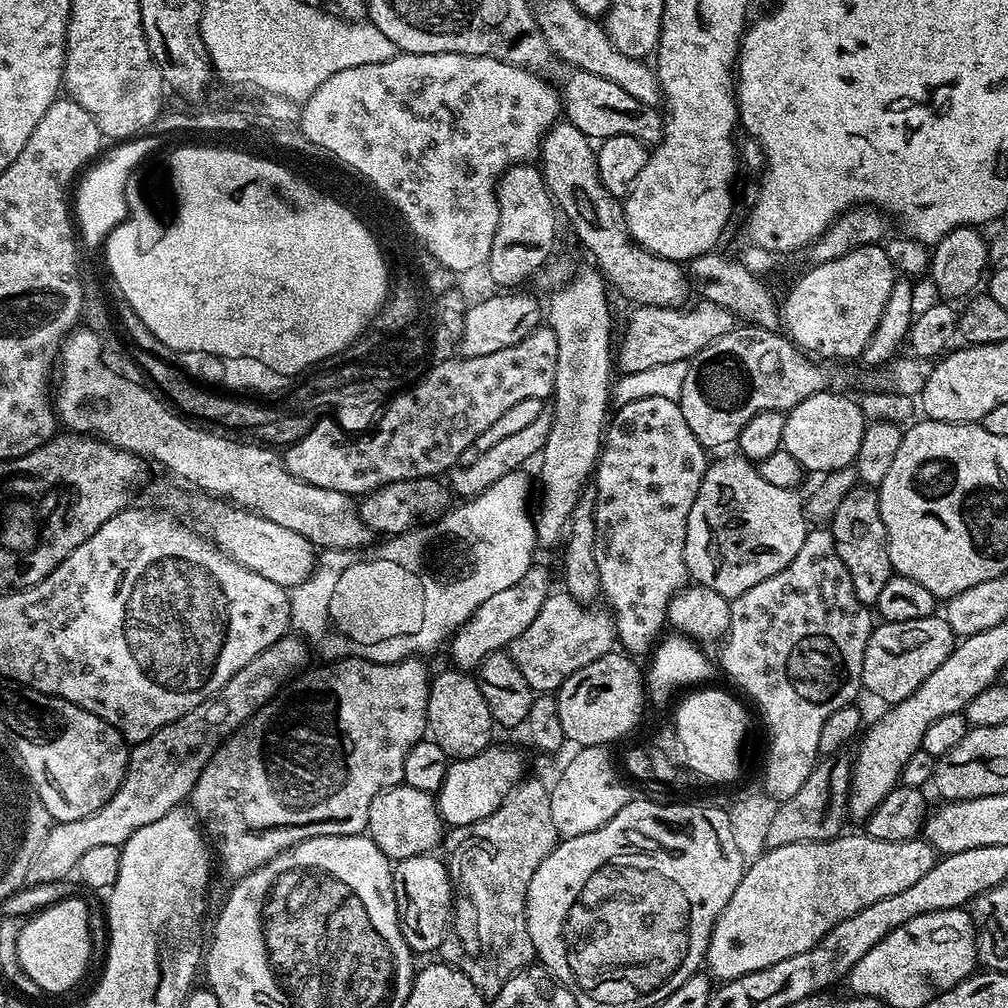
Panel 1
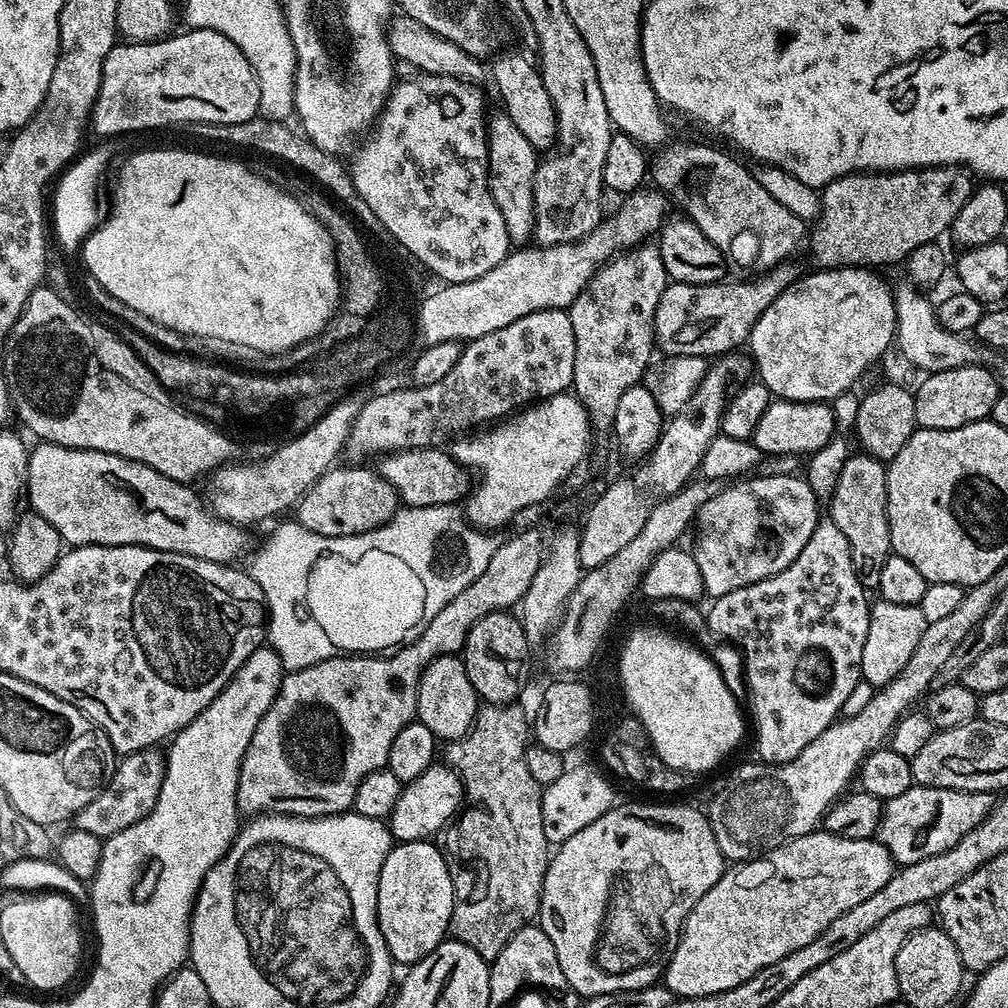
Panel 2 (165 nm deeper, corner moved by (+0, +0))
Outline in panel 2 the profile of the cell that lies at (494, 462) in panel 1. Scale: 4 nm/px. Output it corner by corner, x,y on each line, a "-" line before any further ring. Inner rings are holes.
443,447
407,448
379,457
378,471
390,486
399,494
407,507
459,505
467,497
473,483
468,469
463,468

